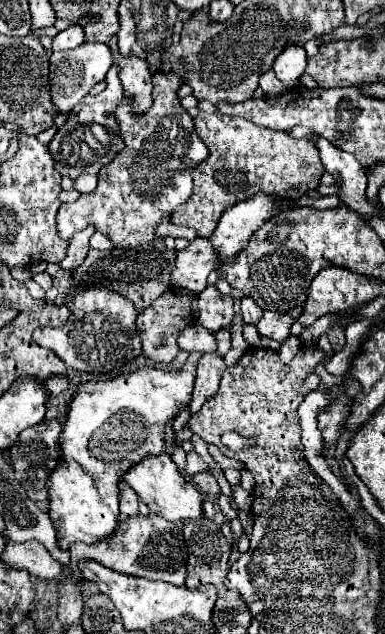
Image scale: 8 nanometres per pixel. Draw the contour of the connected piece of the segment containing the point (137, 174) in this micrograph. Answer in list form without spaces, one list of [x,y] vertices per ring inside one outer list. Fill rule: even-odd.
[[[158,71],[152,75],[152,81],[154,81],[154,105],[146,115],[134,117],[131,112],[132,99],[123,97],[118,104],[115,115],[126,147],[122,153],[116,155],[116,159],[112,163],[108,163],[106,167],[100,169],[98,187],[92,193],[80,195],[78,201],[64,203],[60,207],[60,211],[58,211],[58,235],[64,241],[68,241],[74,233],[82,231],[86,225],[92,223],[92,225],[96,225],[96,231],[108,235],[118,247],[148,243],[154,239],[154,227],[164,217],[170,217],[170,213],[176,207],[184,205],[190,199],[190,195],[192,195],[190,169],[206,159],[208,149],[200,141],[200,137],[196,135],[196,131],[192,127],[192,117],[186,113],[186,109],[182,109],[180,99],[176,95],[176,91],[182,87],[182,77],[174,75],[172,71],[170,73]]]

